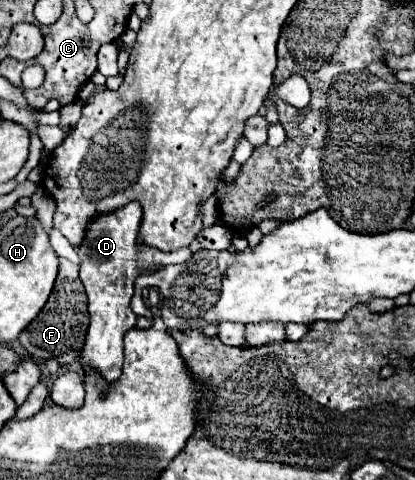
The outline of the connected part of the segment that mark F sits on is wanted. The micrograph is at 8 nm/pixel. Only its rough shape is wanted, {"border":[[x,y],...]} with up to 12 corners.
{"border":[[58,258],[54,290],[18,336],[32,358],[72,364],[88,332],[78,266]]}

